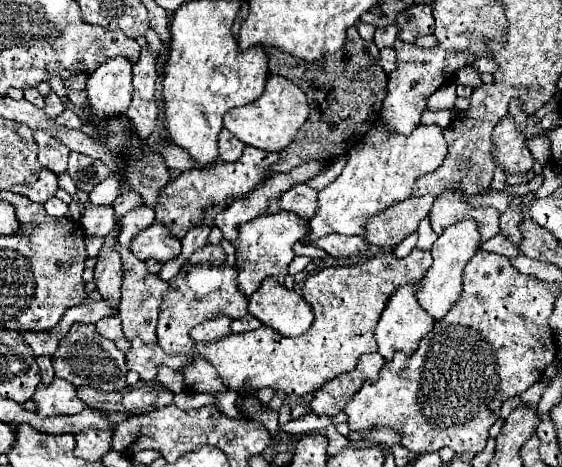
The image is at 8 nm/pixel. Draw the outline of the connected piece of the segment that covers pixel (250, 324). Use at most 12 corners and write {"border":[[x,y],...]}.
{"border":[[252,314],[232,322],[232,332],[248,332],[262,326]]}

